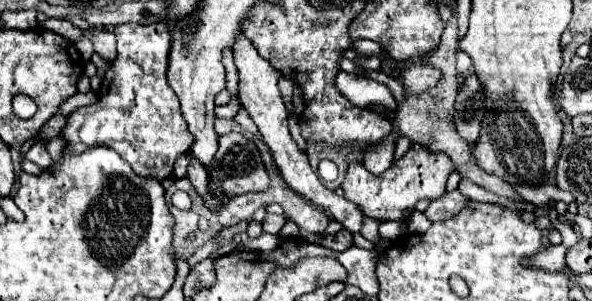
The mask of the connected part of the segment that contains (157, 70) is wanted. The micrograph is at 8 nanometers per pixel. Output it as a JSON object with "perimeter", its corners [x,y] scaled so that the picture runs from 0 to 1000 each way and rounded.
{"perimeter":[[[274,70],[257,83],[209,76],[193,96],[199,189],[172,256],[166,342],[135,355],[105,429],[111,455],[108,508],[139,508],[152,488],[179,482],[196,495],[236,588],[280,595],[291,581],[294,535],[318,508],[328,462],[304,382],[297,309],[284,289],[284,163],[291,150],[287,90]]]}

